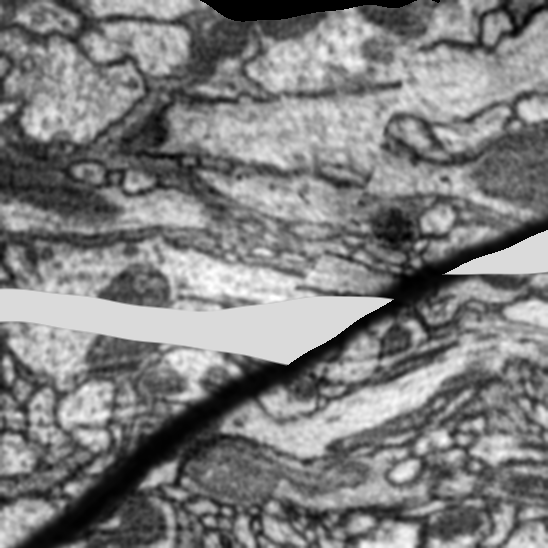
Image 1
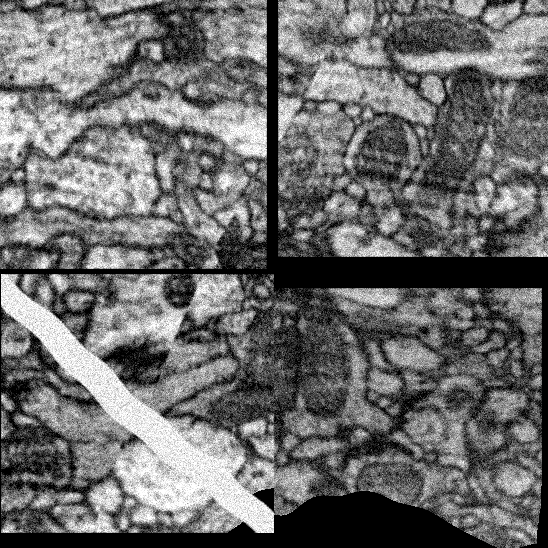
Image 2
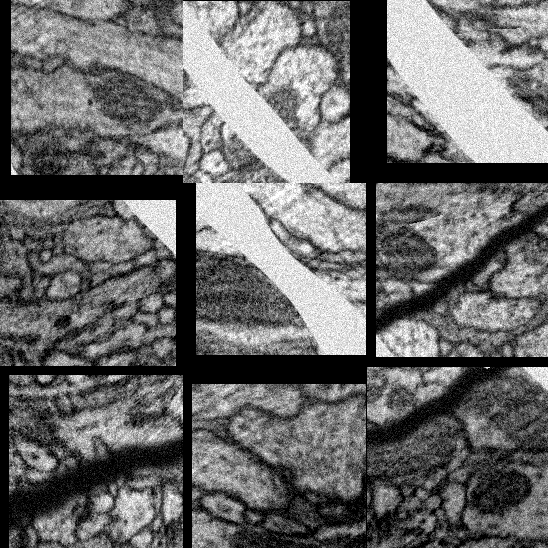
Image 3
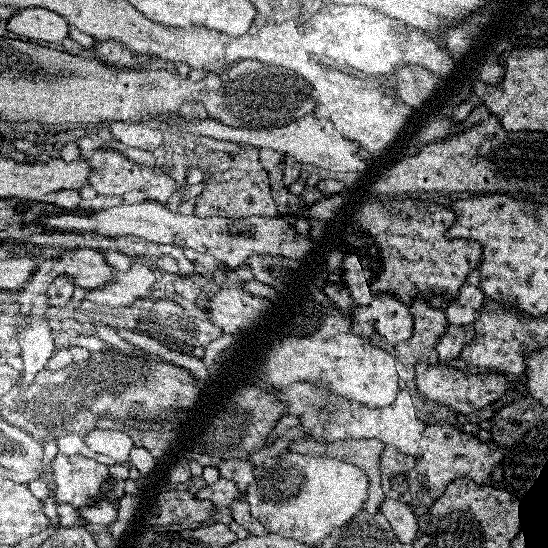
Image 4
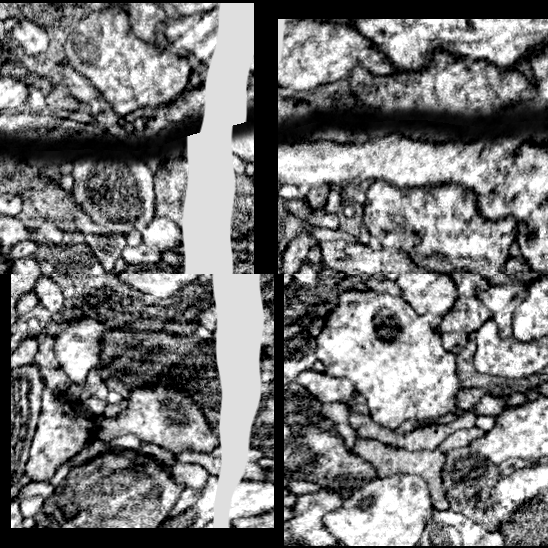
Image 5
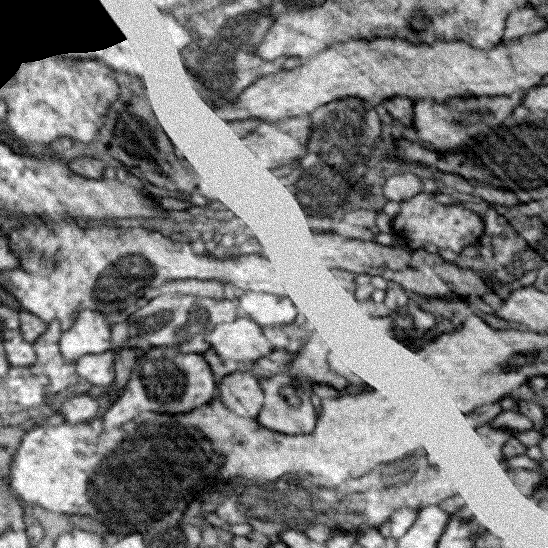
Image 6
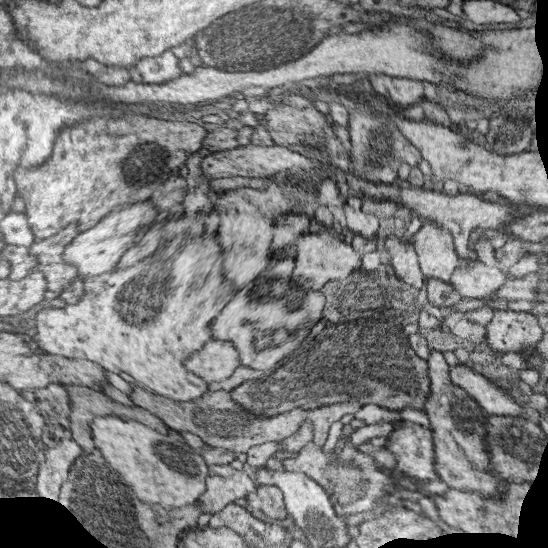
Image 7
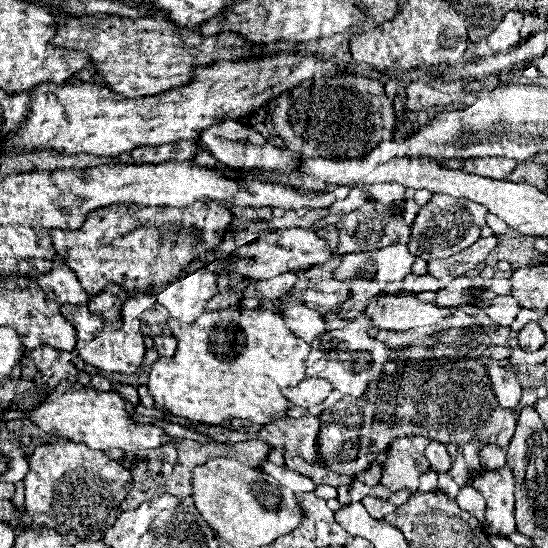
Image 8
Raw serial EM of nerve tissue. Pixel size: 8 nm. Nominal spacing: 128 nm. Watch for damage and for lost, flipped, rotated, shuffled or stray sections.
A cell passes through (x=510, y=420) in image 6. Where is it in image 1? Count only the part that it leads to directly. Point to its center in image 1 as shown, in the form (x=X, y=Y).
(x=497, y=449)

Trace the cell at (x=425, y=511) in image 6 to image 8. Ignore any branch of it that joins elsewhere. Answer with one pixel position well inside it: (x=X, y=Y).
(x=499, y=489)

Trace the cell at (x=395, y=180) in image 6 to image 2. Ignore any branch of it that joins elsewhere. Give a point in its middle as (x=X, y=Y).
(x=433, y=89)

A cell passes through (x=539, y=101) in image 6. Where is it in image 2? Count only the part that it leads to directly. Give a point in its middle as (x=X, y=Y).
(x=472, y=3)

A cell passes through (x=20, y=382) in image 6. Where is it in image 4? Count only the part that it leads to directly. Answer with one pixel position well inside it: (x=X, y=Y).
(x=461, y=393)

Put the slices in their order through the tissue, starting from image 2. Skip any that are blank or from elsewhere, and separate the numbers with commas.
2, 5, 8, 7, 4, 3, 1, 6

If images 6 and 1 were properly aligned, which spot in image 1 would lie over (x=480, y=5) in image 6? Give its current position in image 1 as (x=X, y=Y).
(x=457, y=6)

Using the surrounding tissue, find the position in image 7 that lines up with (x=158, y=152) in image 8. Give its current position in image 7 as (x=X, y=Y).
(x=107, y=72)

